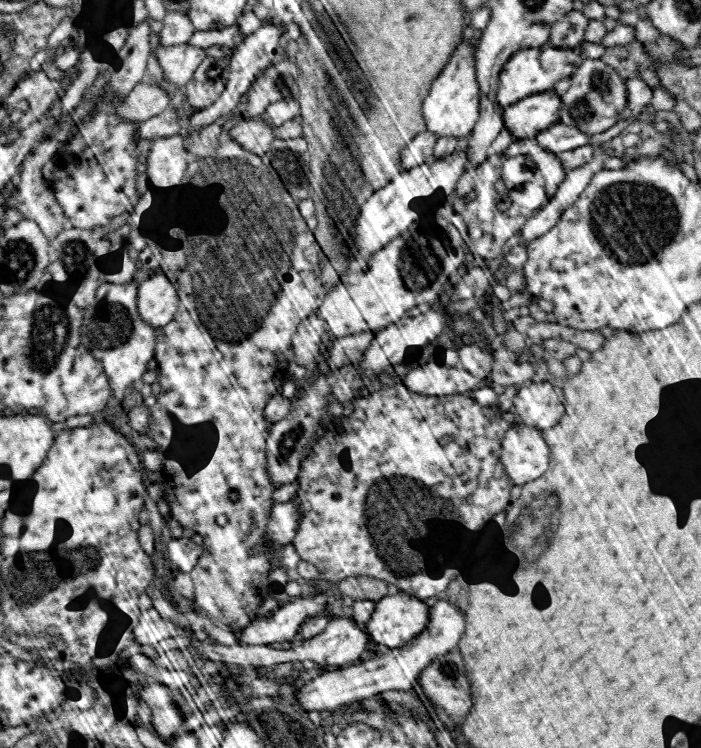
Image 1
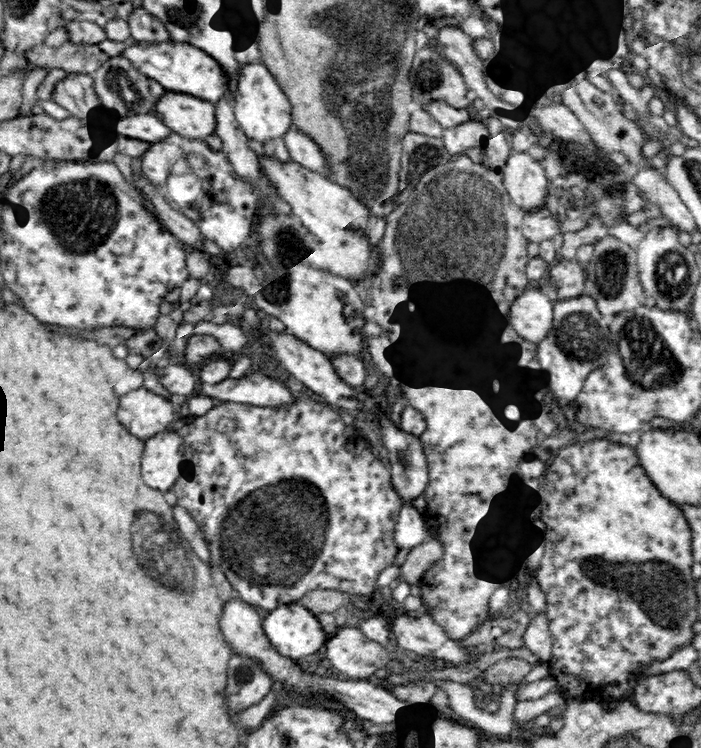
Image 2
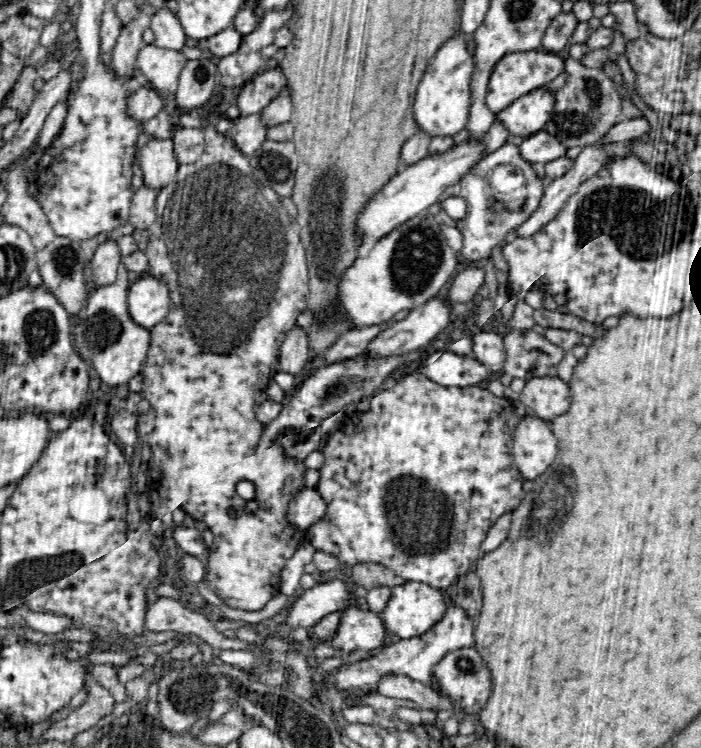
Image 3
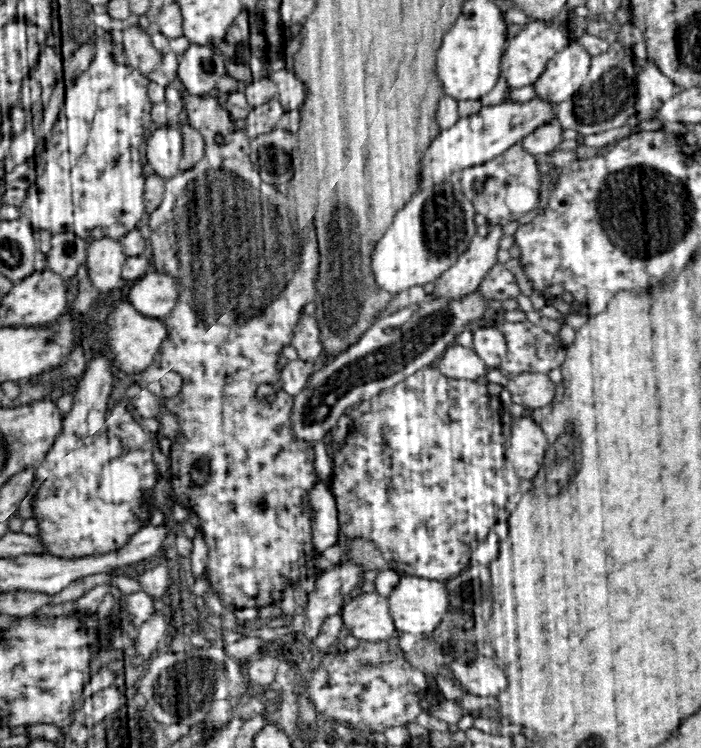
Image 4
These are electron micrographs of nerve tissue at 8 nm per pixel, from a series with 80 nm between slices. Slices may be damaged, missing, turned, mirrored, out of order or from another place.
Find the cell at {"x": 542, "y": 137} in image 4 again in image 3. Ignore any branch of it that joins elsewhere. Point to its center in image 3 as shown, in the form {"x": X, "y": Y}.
{"x": 541, "y": 147}

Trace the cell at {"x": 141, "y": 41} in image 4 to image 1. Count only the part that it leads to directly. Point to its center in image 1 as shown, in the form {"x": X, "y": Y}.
{"x": 179, "y": 64}

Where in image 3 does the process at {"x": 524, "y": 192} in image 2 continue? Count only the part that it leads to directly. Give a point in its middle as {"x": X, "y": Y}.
{"x": 158, "y": 161}

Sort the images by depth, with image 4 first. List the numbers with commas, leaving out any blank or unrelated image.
4, 3, 1, 2

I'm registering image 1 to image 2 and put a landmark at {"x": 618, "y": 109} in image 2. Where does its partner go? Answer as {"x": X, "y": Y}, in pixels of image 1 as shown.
{"x": 69, "y": 102}

